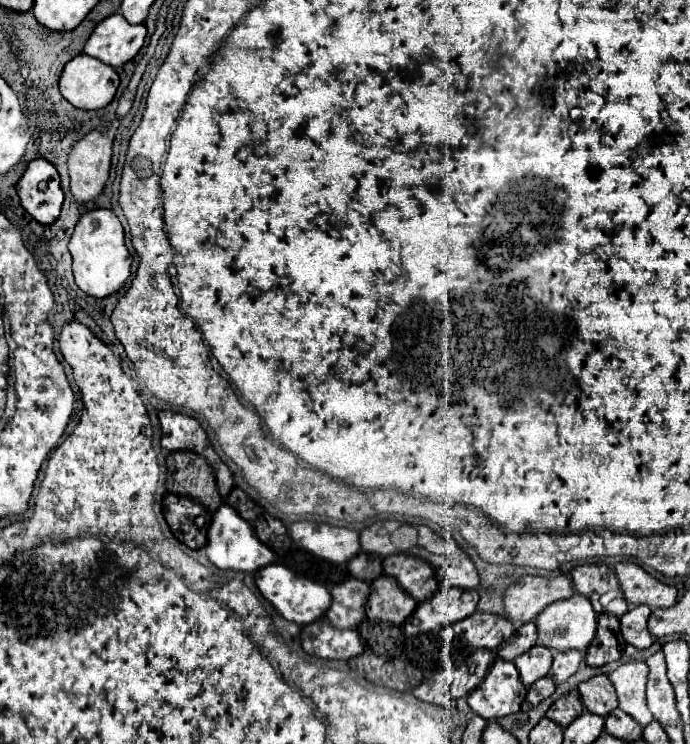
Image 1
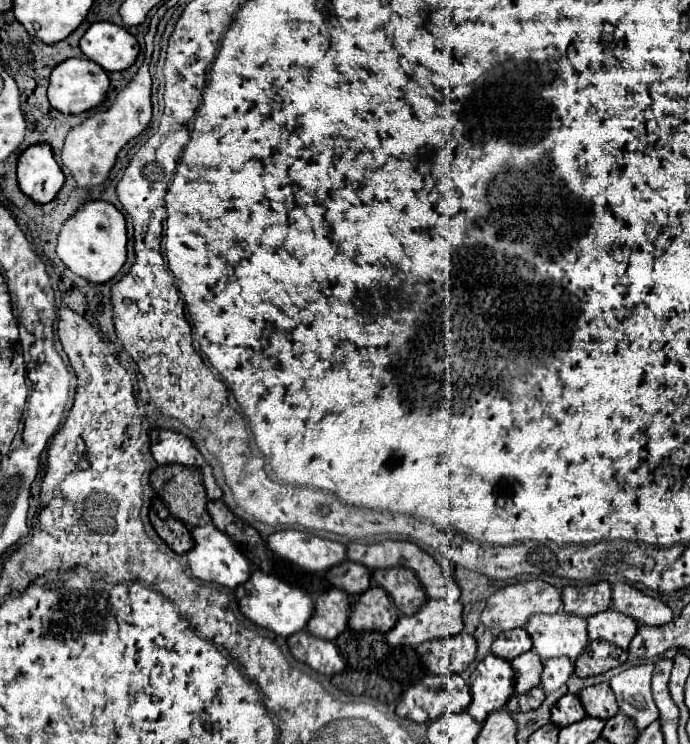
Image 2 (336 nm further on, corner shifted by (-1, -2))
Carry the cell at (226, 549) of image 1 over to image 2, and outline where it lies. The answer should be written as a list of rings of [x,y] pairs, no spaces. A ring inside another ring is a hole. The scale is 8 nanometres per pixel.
[[[213,525],[197,527],[193,531],[193,539],[195,539],[195,547],[187,553],[187,559],[189,559],[189,567],[195,577],[199,577],[203,581],[215,581],[215,583],[231,587],[231,589],[235,589],[237,585],[241,585],[249,579],[249,575],[251,575],[249,559],[245,559],[245,555],[241,555],[241,551],[237,551],[237,547],[233,547],[233,541],[229,541],[227,535],[217,531],[217,527],[213,527]]]

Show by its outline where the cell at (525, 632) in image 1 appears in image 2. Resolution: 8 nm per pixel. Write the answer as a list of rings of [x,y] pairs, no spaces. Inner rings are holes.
[[[511,629],[511,631],[501,633],[493,641],[491,653],[501,657],[501,659],[505,659],[505,661],[511,661],[511,659],[515,659],[521,653],[527,653],[529,649],[531,649],[529,633],[525,629]]]

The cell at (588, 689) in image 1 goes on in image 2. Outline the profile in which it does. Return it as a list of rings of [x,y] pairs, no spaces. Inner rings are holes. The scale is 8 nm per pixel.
[[[607,683],[585,687],[579,693],[579,699],[581,699],[585,711],[597,719],[611,719],[619,711],[615,695]]]

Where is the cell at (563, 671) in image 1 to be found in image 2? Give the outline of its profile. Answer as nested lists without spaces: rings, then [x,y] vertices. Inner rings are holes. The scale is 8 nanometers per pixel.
[[[555,657],[547,659],[543,663],[543,673],[541,673],[541,687],[545,693],[557,691],[573,673],[573,661],[569,657]]]

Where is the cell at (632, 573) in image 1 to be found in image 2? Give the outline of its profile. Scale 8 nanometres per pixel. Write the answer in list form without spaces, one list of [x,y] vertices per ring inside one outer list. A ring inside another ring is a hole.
[[[621,581],[613,585],[613,609],[637,619],[643,625],[665,625],[673,619],[667,603]]]

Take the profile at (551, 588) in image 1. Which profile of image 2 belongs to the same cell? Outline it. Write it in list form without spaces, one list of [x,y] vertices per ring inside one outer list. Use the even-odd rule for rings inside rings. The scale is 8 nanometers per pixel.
[[[519,581],[507,587],[501,587],[495,591],[489,599],[487,605],[481,613],[481,623],[489,629],[499,629],[499,631],[509,631],[517,627],[525,627],[527,619],[535,613],[557,613],[561,609],[561,591],[555,589],[553,585],[545,581]]]

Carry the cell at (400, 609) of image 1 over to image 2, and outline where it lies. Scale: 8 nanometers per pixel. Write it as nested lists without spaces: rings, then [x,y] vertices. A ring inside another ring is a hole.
[[[371,587],[361,593],[353,605],[349,627],[357,631],[381,631],[387,633],[399,619],[399,613],[391,597],[381,587]]]

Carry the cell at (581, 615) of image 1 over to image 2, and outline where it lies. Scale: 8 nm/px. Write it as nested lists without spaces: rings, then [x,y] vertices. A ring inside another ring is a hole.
[[[557,611],[553,615],[545,615],[545,613],[537,613],[527,621],[527,633],[533,639],[533,651],[541,657],[541,659],[549,659],[549,657],[569,657],[569,659],[577,659],[577,655],[581,655],[581,651],[587,647],[589,643],[589,633],[587,633],[587,621],[583,617],[577,615],[569,615],[565,611]]]

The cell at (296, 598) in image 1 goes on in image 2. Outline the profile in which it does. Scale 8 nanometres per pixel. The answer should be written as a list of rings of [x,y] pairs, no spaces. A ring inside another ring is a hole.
[[[259,569],[251,573],[249,581],[237,587],[237,599],[239,599],[239,609],[247,619],[283,637],[289,637],[305,629],[307,621],[313,615],[313,601],[305,589],[286,582],[275,574],[263,573]]]

